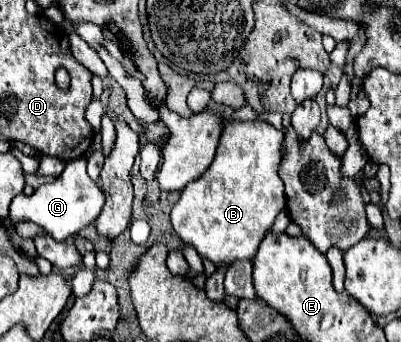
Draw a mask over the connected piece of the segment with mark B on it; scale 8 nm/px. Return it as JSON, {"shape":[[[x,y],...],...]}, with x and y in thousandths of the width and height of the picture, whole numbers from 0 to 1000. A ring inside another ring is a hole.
{"shape":[[[586,354],[556,371],[541,447],[521,494],[476,529],[426,617],[426,652],[456,716],[476,716],[506,757],[566,781],[591,757],[631,757],[691,623],[711,605],[706,529],[691,512],[706,389],[666,354]]]}

